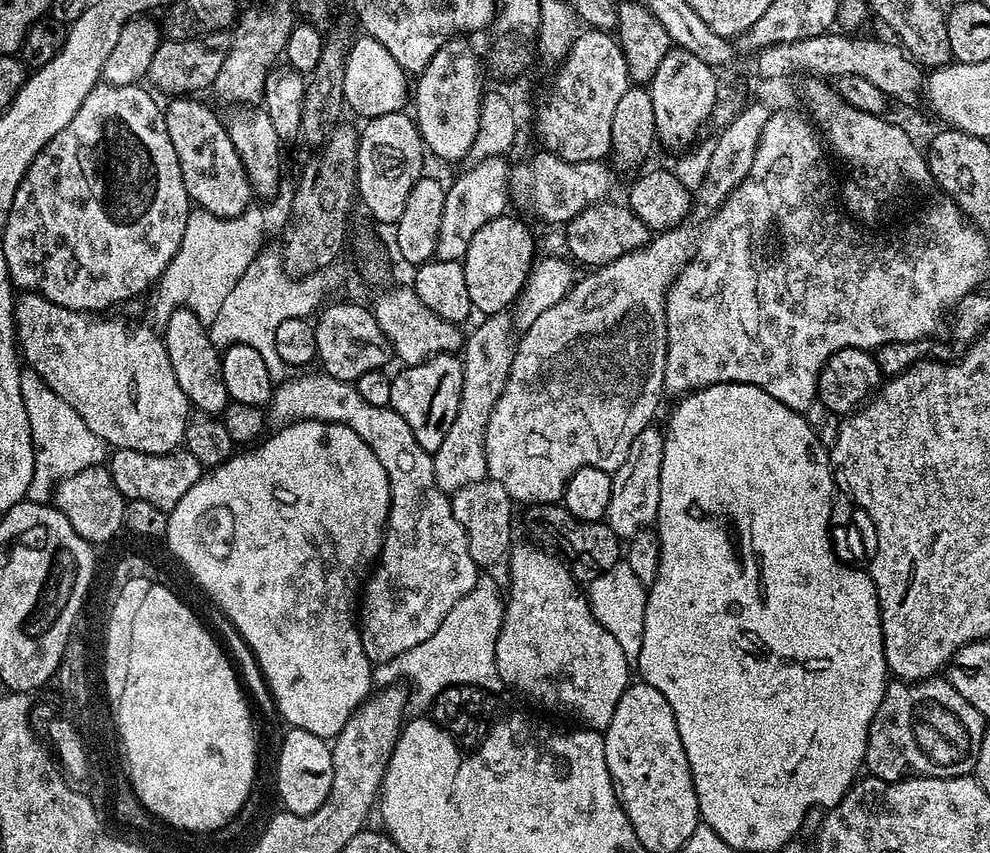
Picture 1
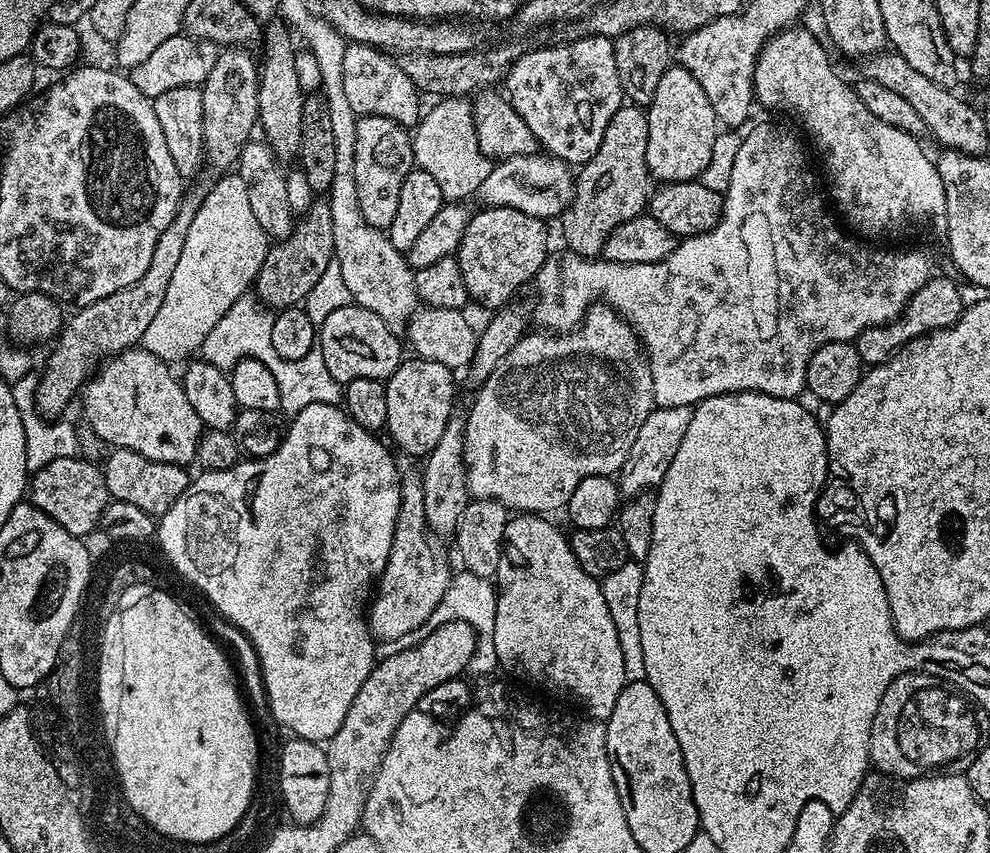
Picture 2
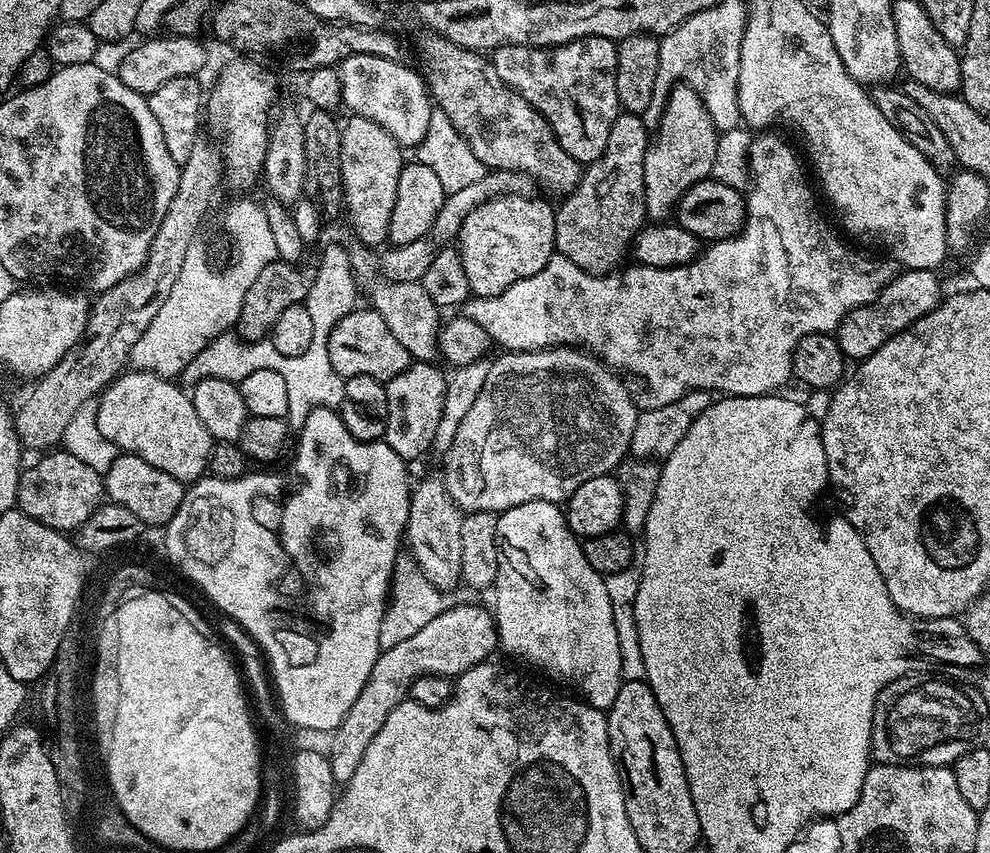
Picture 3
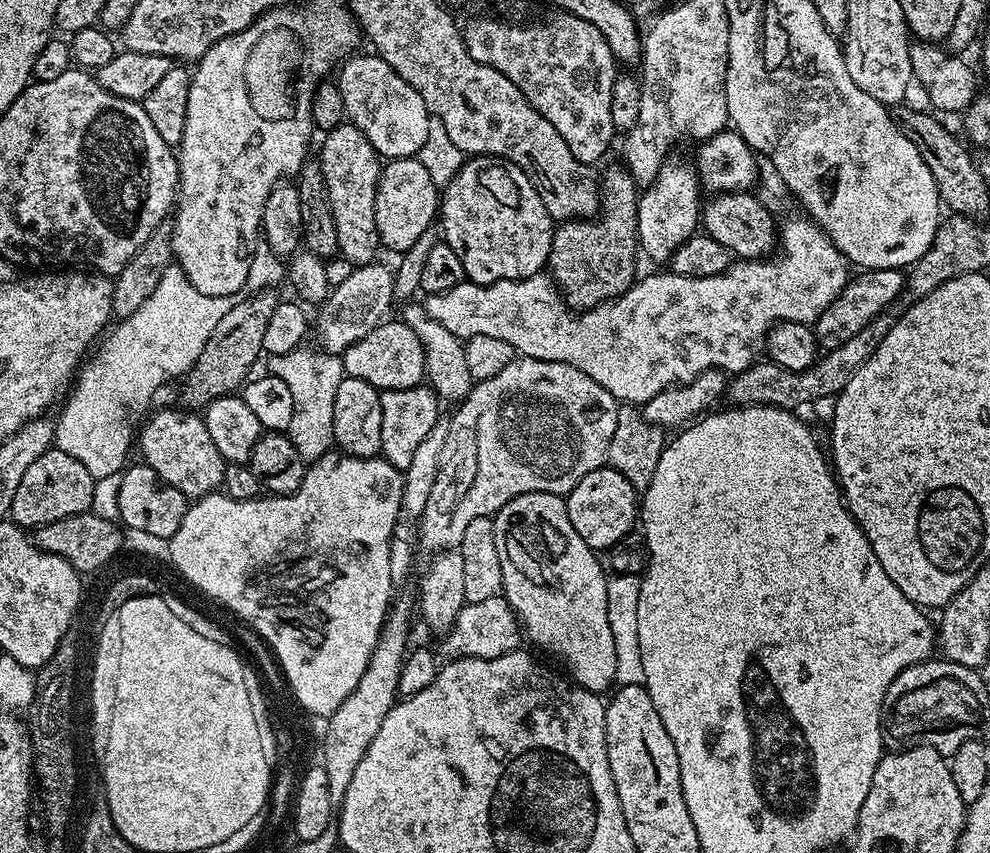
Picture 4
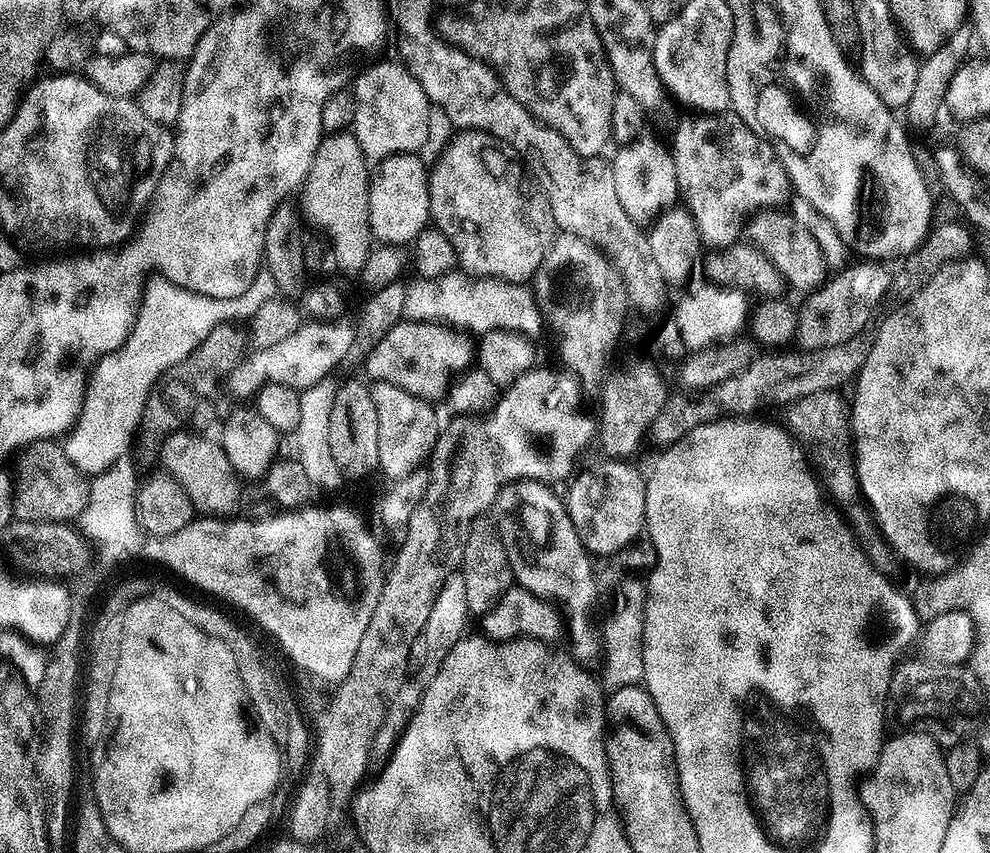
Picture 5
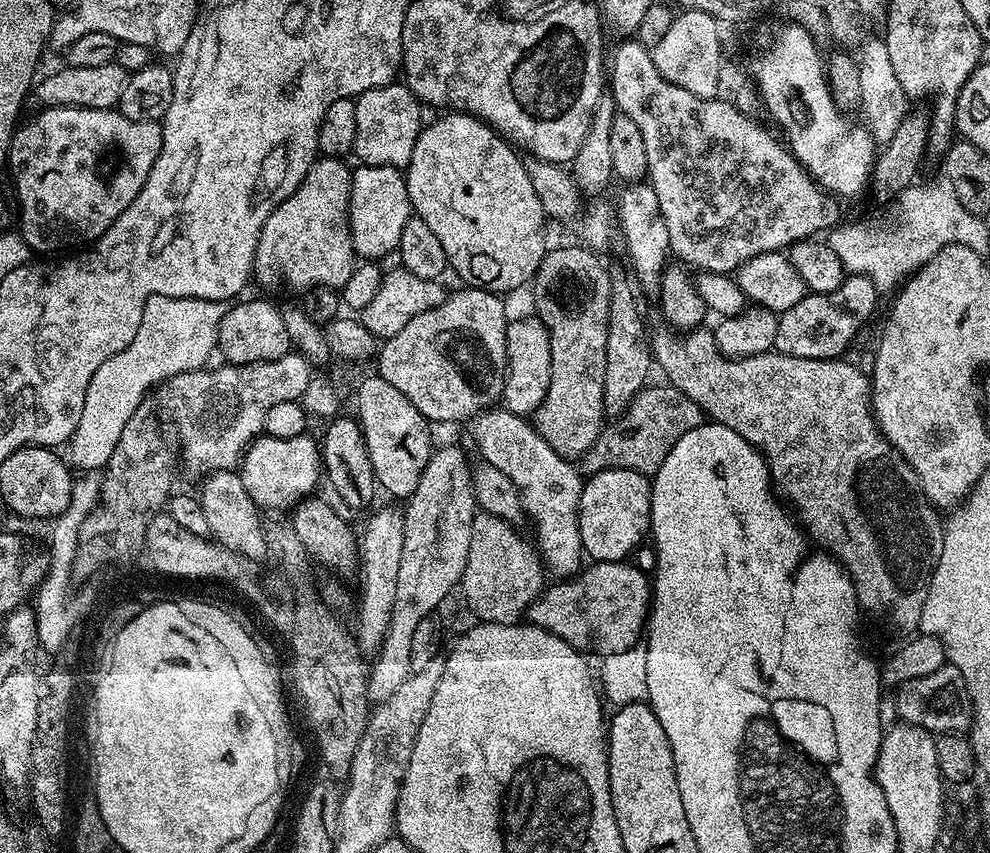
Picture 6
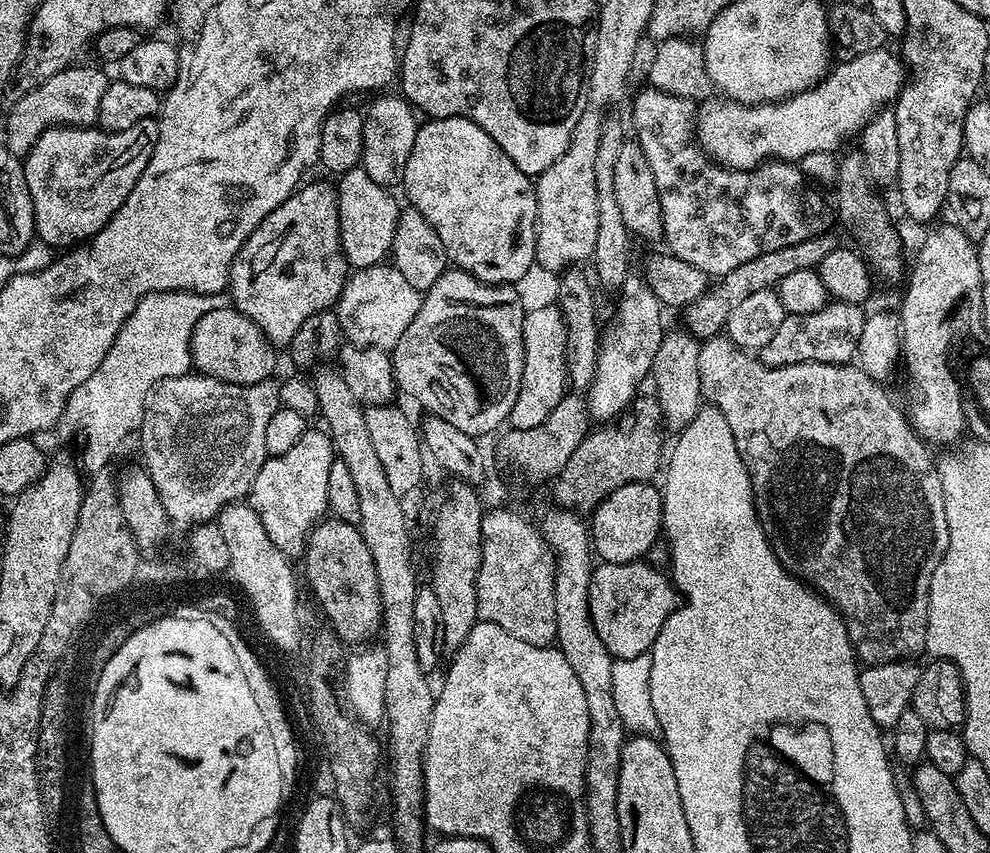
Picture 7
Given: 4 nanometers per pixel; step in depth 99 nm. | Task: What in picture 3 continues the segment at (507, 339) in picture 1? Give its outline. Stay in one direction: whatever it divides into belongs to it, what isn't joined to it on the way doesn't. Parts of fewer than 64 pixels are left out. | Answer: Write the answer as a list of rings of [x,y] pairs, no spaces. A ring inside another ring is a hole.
[[[439,475],[428,476],[417,488],[415,485],[411,489],[406,544],[412,547],[411,559],[418,571],[438,589],[449,590],[461,583],[463,521],[460,508],[450,498]]]

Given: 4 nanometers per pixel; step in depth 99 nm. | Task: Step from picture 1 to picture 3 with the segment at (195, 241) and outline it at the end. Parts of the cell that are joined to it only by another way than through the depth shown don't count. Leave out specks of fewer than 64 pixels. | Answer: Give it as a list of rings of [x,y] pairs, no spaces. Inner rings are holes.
[[[234,201],[224,212],[224,228],[232,235],[232,261],[221,272],[215,272],[203,243],[192,244],[190,250],[186,250],[182,270],[178,270],[178,278],[170,294],[166,294],[166,302],[158,306],[158,314],[154,314],[142,338],[134,342],[130,357],[133,369],[157,372],[165,378],[179,377],[181,370],[203,347],[239,321],[246,290],[250,290],[254,278],[262,274],[265,266],[274,263],[278,257],[274,234],[270,234],[270,224],[266,222],[266,214],[259,203]]]

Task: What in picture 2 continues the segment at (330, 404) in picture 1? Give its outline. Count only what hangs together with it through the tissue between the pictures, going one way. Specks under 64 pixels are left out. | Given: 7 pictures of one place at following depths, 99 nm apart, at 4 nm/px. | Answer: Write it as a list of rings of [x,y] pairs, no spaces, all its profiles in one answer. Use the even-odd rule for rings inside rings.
[[[405,471],[400,478],[400,509],[394,526],[394,542],[370,604],[372,613],[369,611],[366,616],[371,635],[377,641],[400,640],[410,635],[419,624],[426,623],[428,619],[431,621],[448,585],[452,583],[453,569],[448,569],[447,562],[428,541],[430,529],[422,506],[420,477],[419,471]]]

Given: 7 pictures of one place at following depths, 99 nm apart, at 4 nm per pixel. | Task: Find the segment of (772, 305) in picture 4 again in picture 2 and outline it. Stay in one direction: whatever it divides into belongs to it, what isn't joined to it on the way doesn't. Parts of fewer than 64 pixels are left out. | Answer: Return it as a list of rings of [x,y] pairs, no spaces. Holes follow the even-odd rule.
[[[760,124],[752,133],[745,135],[738,150],[737,158],[730,172],[729,186],[724,196],[724,209],[720,212],[720,221],[708,232],[699,232],[696,236],[681,239],[676,249],[657,264],[619,264],[613,260],[603,258],[592,259],[587,256],[577,256],[575,252],[565,251],[565,256],[559,260],[556,254],[549,255],[540,267],[534,281],[536,287],[536,309],[532,316],[537,320],[541,329],[553,334],[571,332],[593,304],[601,300],[615,308],[624,321],[640,339],[643,351],[648,357],[650,374],[654,378],[656,391],[655,407],[669,408],[670,406],[693,406],[711,396],[721,396],[727,392],[761,392],[767,396],[777,396],[783,400],[799,397],[806,388],[806,370],[810,358],[815,354],[821,344],[834,342],[855,341],[862,330],[872,328],[876,324],[889,324],[896,319],[908,304],[916,291],[931,280],[934,275],[932,260],[924,252],[887,252],[884,248],[871,248],[863,239],[855,235],[847,236],[838,225],[832,221],[820,192],[816,189],[816,176],[808,165],[808,156],[804,148],[788,132],[775,128],[772,124]]]

